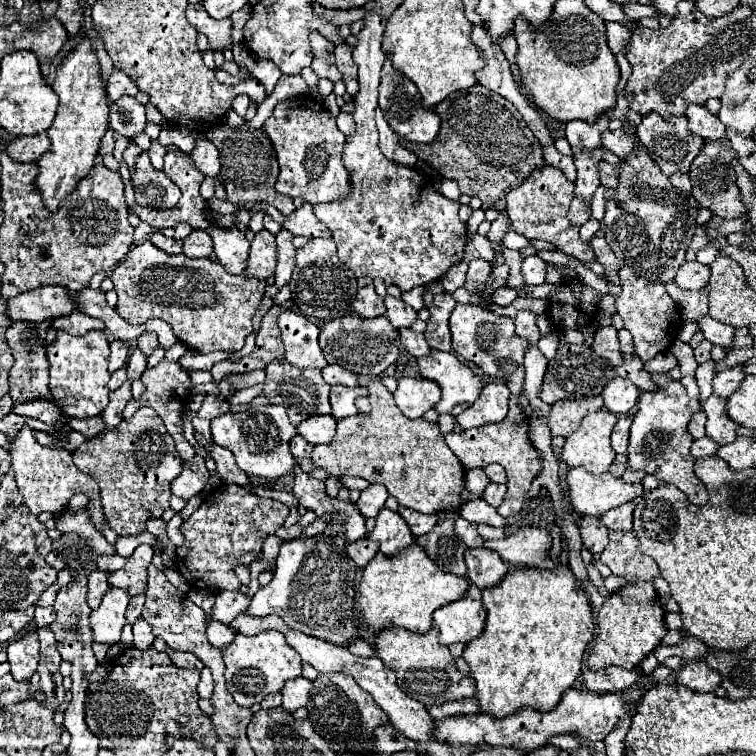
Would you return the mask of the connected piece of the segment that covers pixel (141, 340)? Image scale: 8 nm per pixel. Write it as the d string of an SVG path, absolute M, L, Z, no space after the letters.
M144 333L138 337L138 349L144 351L146 357L150 357L156 347L158 347L158 337L154 333Z

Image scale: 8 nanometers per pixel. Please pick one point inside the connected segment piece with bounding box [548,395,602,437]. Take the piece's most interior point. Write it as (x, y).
(565, 416)

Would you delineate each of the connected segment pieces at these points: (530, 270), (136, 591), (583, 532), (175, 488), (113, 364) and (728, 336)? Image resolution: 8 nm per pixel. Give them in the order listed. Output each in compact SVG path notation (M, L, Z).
M530 255L522 261L522 277L526 285L542 285L546 283L546 261L538 255Z
M138 545L134 553L126 559L126 565L108 575L110 587L120 587L132 597L144 593L146 591L146 569L152 561L152 555L154 551L150 545Z
M578 517L578 529L583 546L592 553L602 553L608 545L608 527L598 517Z
M194 455L192 459L184 461L182 473L172 481L170 491L176 497L190 499L190 497L198 495L204 489L208 479L210 479L210 473L208 473L208 469L204 465L204 459L200 455Z
M118 339L112 341L110 343L110 363L108 363L108 371L114 373L116 369L124 367L126 359L128 359L128 347L122 341L118 341Z
M702 315L700 319L696 319L696 323L700 325L700 331L704 333L704 337L712 343L712 345L720 345L722 349L730 349L732 347L732 337L734 337L734 329L726 323L720 323L716 319L712 319L710 315Z

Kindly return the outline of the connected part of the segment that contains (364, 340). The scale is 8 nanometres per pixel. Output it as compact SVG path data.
M344 315L328 321L320 331L320 347L328 363L342 365L358 375L380 375L400 355L400 331L388 323L388 319L374 317L364 319L358 315Z

